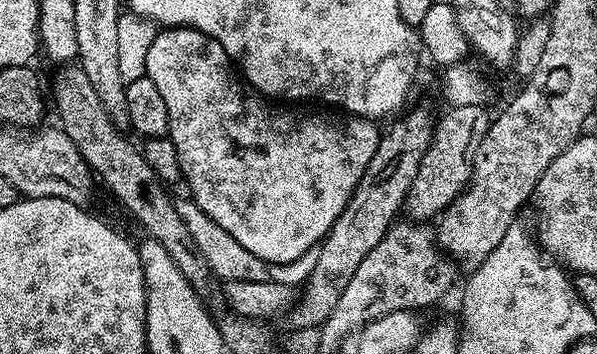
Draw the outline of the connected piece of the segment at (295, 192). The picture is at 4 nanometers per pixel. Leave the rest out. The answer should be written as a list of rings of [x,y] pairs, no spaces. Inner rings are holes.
[[[167,27],[157,32],[155,41],[149,46],[145,75],[156,84],[156,89],[160,89],[160,97],[164,97],[170,126],[168,137],[172,145],[176,145],[176,157],[180,157],[182,178],[185,186],[190,186],[189,198],[204,214],[212,217],[212,221],[216,221],[216,225],[220,225],[224,233],[236,237],[236,241],[240,241],[240,245],[244,245],[248,253],[256,253],[256,257],[263,259],[267,265],[292,263],[302,255],[313,252],[321,244],[322,240],[329,235],[336,217],[340,217],[340,213],[344,213],[344,209],[350,204],[352,193],[360,177],[364,177],[364,169],[368,169],[368,161],[372,161],[378,148],[380,127],[378,131],[379,124],[373,119],[357,117],[325,119],[322,115],[297,115],[294,111],[286,111],[274,119],[274,111],[269,107],[271,104],[263,96],[257,93],[246,95],[247,84],[232,70],[228,53],[224,53],[220,41],[191,27]]]

